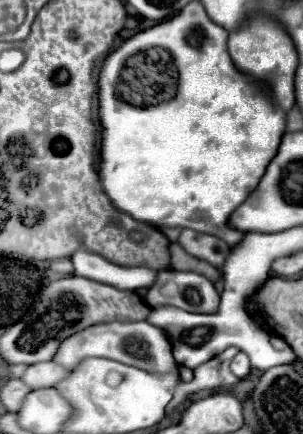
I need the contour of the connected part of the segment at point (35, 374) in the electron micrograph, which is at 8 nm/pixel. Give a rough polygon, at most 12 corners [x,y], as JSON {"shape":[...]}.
{"shape":[[56,362],[28,366],[20,380],[32,390],[50,388],[66,376]]}

